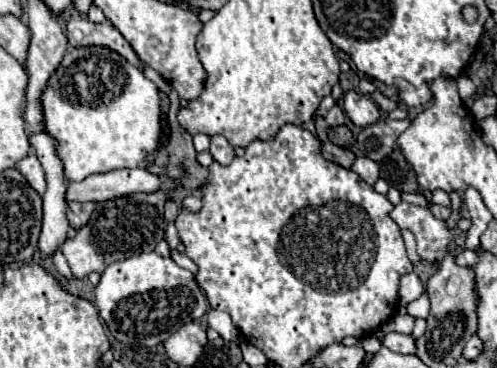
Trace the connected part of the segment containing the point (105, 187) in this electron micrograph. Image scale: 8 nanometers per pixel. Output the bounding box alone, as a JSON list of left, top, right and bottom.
[67,167,161,203]

